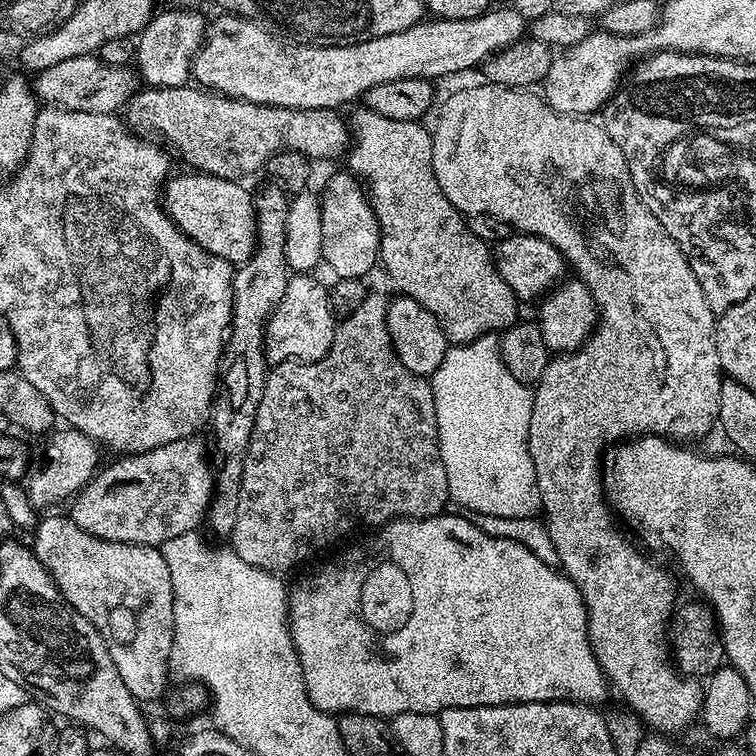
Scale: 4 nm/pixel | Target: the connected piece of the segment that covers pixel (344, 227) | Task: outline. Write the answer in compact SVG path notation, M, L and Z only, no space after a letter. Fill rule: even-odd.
M347 170L336 172L328 180L324 192L319 193L322 206L322 250L324 251L323 263L333 272L333 277L342 279L358 279L367 277L367 272L372 267L377 267L380 259L380 227L372 204L368 200L365 185Z

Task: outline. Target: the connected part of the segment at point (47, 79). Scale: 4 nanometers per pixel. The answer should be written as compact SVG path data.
M99 55L66 58L66 62L58 62L58 66L50 66L46 70L35 73L34 91L41 101L48 106L59 106L68 112L85 112L86 114L116 114L127 105L128 101L138 91L138 76L131 67L109 66L102 62Z

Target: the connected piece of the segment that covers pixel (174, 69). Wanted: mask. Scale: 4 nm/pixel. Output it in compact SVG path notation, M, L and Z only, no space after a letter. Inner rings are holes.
M178 8L170 12L157 11L135 41L134 64L138 69L139 79L154 88L187 85L192 75L192 60L198 54L200 43L204 41L205 31L206 20L188 8Z

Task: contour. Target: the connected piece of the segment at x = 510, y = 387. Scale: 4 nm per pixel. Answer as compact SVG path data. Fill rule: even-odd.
M495 335L480 336L467 344L449 347L442 366L430 377L442 466L446 466L448 494L453 505L461 504L469 513L488 514L494 519L535 517L541 511L538 482L528 449L533 389L518 382L500 357L500 341Z

